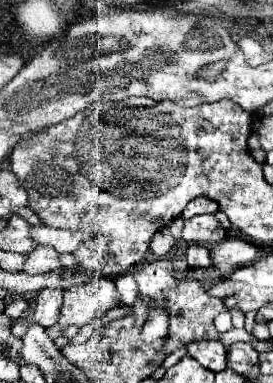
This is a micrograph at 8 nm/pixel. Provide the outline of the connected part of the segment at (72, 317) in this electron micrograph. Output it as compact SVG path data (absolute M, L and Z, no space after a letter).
M97 277L91 283L75 285L65 291L59 321L65 325L83 327L91 319L103 317L115 307L123 307L115 283L107 277Z

